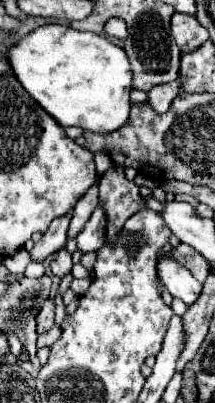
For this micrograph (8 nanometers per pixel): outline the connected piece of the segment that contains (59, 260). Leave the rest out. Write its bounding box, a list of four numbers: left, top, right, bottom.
[54,248,72,276]

